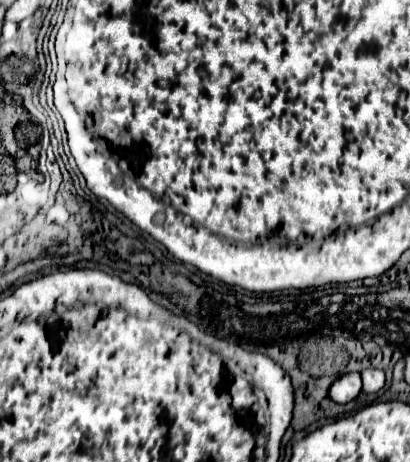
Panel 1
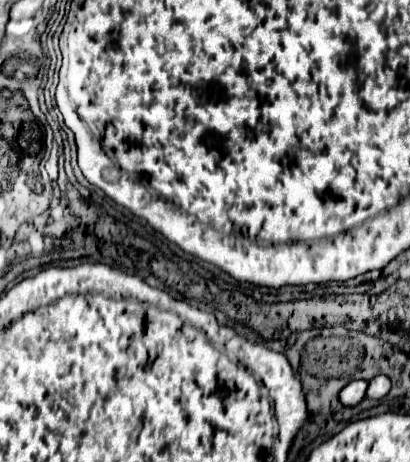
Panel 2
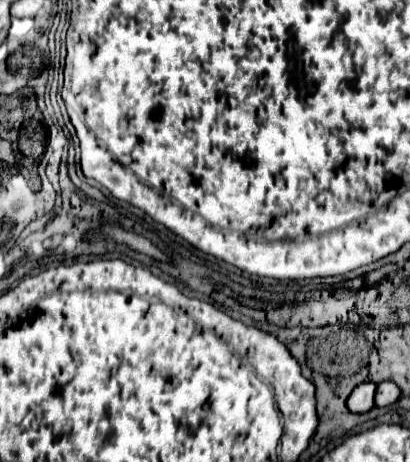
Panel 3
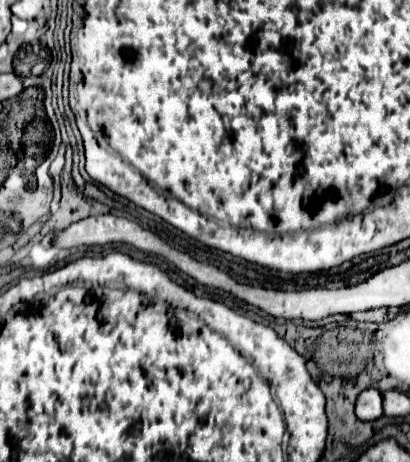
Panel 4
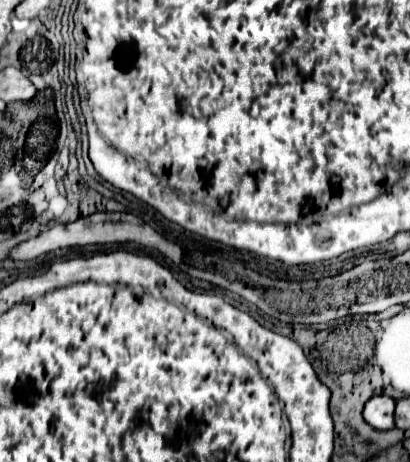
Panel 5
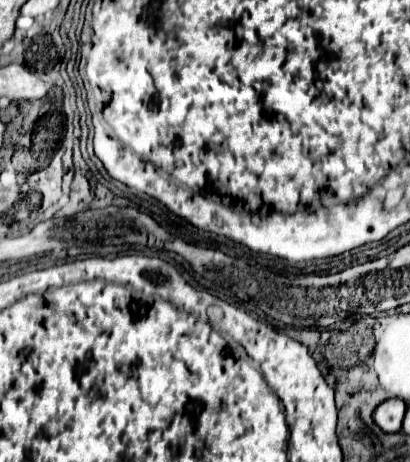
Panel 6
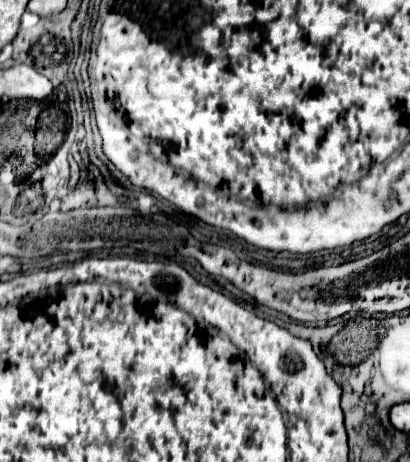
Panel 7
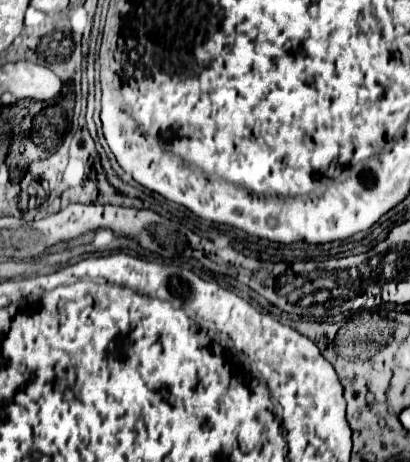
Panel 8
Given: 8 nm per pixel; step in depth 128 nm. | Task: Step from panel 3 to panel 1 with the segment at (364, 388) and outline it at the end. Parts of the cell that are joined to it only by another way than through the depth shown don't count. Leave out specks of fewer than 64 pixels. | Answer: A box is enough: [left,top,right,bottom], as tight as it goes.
[328,372,362,404]

